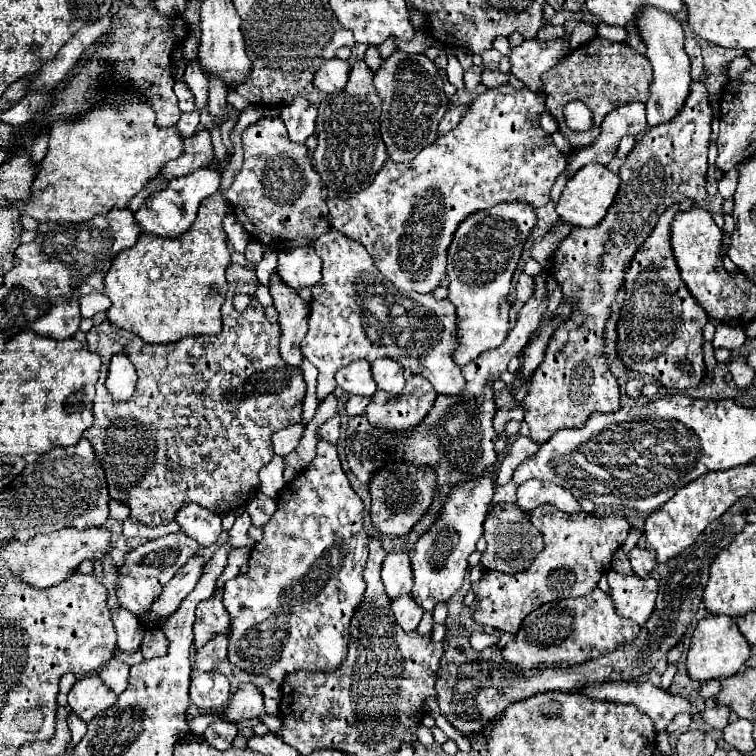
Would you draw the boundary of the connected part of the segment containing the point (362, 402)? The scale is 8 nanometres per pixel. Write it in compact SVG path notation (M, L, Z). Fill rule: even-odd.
M350 396L350 400L346 402L346 414L348 416L356 416L356 414L364 414L364 408L370 404L370 396Z

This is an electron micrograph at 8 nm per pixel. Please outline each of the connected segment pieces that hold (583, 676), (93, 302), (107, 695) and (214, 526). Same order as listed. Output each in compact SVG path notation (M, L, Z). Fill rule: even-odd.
M740 504L730 508L720 520L712 522L696 542L686 548L678 558L658 564L652 576L658 580L660 590L656 596L656 608L632 640L632 644L622 644L614 652L608 652L596 660L572 666L572 668L542 668L542 670L524 670L508 664L502 658L498 646L488 646L482 652L474 652L466 636L454 636L444 642L444 656L440 660L440 672L436 682L438 704L442 716L462 734L478 734L484 730L492 720L502 716L506 708L514 702L520 702L532 694L562 690L562 692L576 692L576 688L584 688L584 684L602 684L604 680L636 680L642 674L654 670L654 664L684 638L698 606L702 602L704 584L708 582L708 568L714 562L716 554L726 548L738 532L742 532L746 520L742 516Z
M88 294L80 298L82 318L92 318L98 312L106 312L110 308L110 300L104 294Z
M90 674L80 678L72 690L68 692L70 710L80 716L84 722L90 722L96 714L104 712L112 704L116 704L118 696L102 682L98 674Z
M186 504L184 508L180 508L176 522L180 524L182 532L194 538L200 546L212 546L222 532L220 516L198 504Z

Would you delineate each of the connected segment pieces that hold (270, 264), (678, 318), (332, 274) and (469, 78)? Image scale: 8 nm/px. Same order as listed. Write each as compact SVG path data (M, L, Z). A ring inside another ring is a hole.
M266 248L264 260L256 266L256 274L258 274L258 280L262 286L270 286L270 276L274 270L276 270L276 252Z
M678 204L666 208L666 212L656 222L648 240L644 240L642 250L632 256L632 264L628 266L624 278L624 304L620 308L620 318L616 324L618 342L616 354L624 362L624 366L642 376L650 376L660 382L664 388L696 388L704 374L704 354L702 354L702 328L708 322L704 308L684 286L680 278L680 270L672 256L670 246L670 224L678 212ZM678 360L690 360L692 374L684 374L678 370Z
M330 228L314 242L314 250L322 258L322 280L312 288L312 310L308 318L310 328L302 344L302 356L318 368L318 400L324 400L328 394L332 394L332 378L342 366L354 360L374 362L376 358L384 356L396 360L402 368L410 368L414 374L422 374L424 378L428 378L438 394L454 396L464 388L466 380L462 376L462 370L454 364L450 356L456 348L456 308L450 300L440 302L432 294L396 290L374 266L366 248L334 228Z
M474 66L474 68L464 72L464 86L466 86L466 90L474 90L474 88L480 86L480 74L482 74L482 68L478 68L478 66Z

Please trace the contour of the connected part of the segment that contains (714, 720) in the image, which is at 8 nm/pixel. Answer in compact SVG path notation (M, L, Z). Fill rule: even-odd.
M714 706L714 708L704 708L702 710L702 716L704 720L716 728L716 730L722 730L726 724L728 724L728 716L730 716L730 708L724 708L724 706Z

